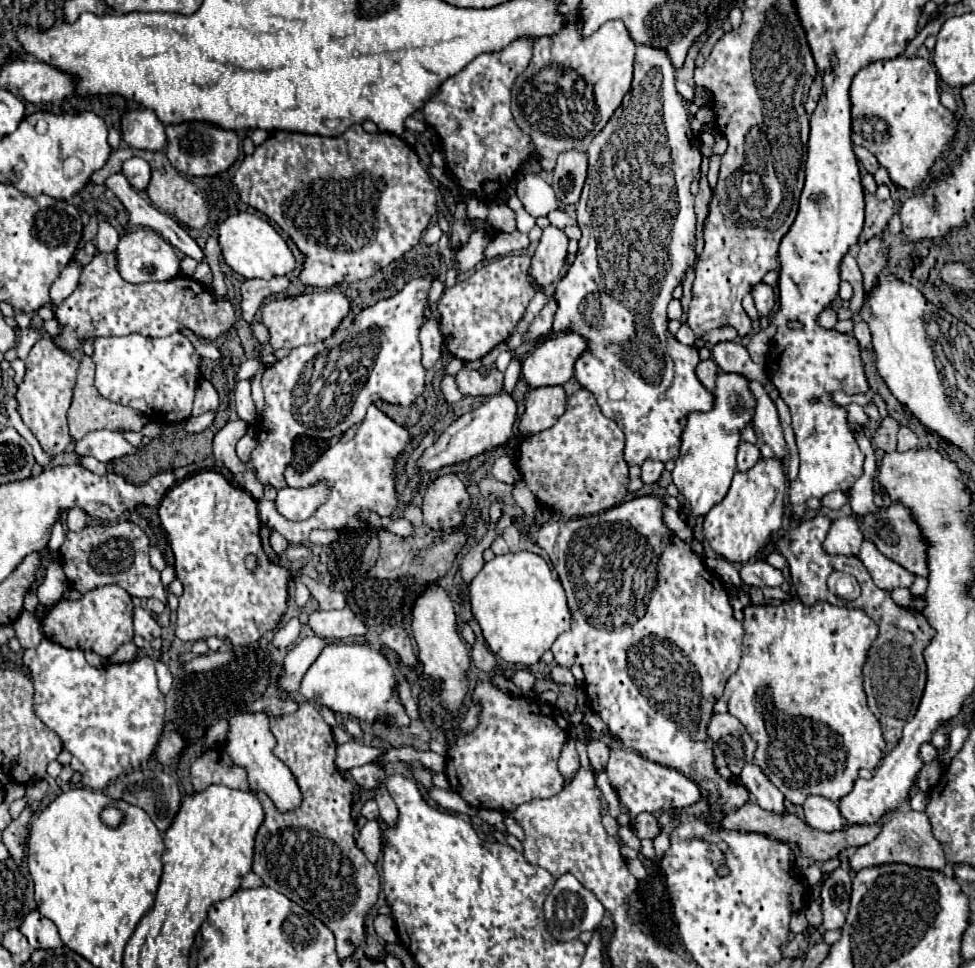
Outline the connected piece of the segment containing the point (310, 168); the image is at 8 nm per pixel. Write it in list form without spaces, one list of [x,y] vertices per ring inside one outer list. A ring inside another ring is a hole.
[[[351,125],[339,137],[275,131],[253,155],[243,159],[233,181],[241,199],[273,219],[305,255],[299,273],[301,283],[321,289],[343,281],[355,283],[367,279],[397,261],[419,243],[423,231],[437,213],[435,185],[415,149],[393,133],[365,133],[361,125]],[[303,205],[309,205],[309,211],[305,211],[305,227],[299,229],[299,207]]]

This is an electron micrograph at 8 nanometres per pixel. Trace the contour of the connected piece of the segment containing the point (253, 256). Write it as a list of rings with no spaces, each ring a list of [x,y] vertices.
[[[235,213],[219,223],[219,247],[225,263],[245,279],[271,279],[287,275],[295,269],[295,257],[291,255],[283,237],[261,217],[251,213]]]

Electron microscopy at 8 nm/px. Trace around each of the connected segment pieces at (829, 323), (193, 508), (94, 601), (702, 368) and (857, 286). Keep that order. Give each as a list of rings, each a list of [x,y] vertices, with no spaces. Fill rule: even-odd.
[[[831,307],[825,309],[823,313],[819,315],[817,322],[825,329],[832,329],[838,322],[835,310]]]
[[[201,471],[173,485],[161,499],[157,513],[175,555],[175,575],[183,583],[183,595],[179,597],[175,623],[175,635],[179,639],[197,641],[215,635],[233,647],[239,647],[255,643],[265,631],[271,631],[279,625],[287,611],[289,571],[271,563],[265,555],[259,539],[261,521],[257,513],[257,501],[245,489],[231,485],[229,479],[217,471]],[[249,553],[259,557],[259,569],[255,573],[245,567],[245,555]]]
[[[105,585],[105,587],[99,587],[99,589],[85,593],[79,601],[63,599],[63,601],[55,603],[49,609],[49,613],[43,617],[43,633],[67,649],[79,647],[83,651],[93,651],[99,657],[111,657],[119,649],[119,645],[129,643],[133,639],[133,601],[131,601],[131,595],[117,585]]]
[[[711,359],[701,361],[701,363],[697,365],[697,369],[695,369],[695,375],[697,375],[697,379],[703,383],[703,387],[705,387],[705,389],[713,391],[715,377],[717,377],[717,365],[715,365]]]
[[[847,253],[843,257],[843,263],[841,263],[841,277],[845,281],[849,281],[853,285],[853,297],[851,297],[851,311],[857,313],[859,307],[863,305],[863,275],[861,275],[861,269],[855,261],[855,255],[853,253]]]

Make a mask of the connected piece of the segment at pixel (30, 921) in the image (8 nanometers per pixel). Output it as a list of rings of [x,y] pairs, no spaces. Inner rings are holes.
[[[31,911],[23,919],[19,929],[27,937],[27,941],[33,949],[55,949],[55,947],[63,945],[55,923],[47,917],[43,917],[39,911]]]

